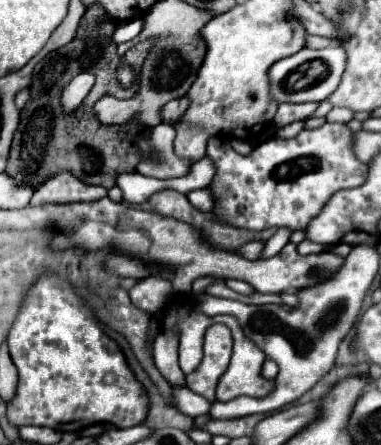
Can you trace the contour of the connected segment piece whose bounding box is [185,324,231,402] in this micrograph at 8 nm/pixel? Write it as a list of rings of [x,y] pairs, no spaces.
[[[223,324],[211,326],[205,333],[203,360],[197,370],[185,376],[187,388],[195,394],[205,396],[209,402],[215,400],[215,386],[227,370],[231,358],[231,332]]]

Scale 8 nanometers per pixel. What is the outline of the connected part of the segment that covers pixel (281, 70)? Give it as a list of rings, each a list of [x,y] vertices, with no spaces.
[[[333,44],[323,50],[311,50],[303,48],[293,56],[287,56],[279,62],[275,62],[269,70],[269,94],[275,102],[323,102],[329,94],[335,92],[341,74],[345,70],[345,52],[341,46]]]

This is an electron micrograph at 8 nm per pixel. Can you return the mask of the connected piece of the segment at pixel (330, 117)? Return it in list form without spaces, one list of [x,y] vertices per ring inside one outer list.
[[[333,108],[325,118],[327,122],[349,122],[353,118],[353,112],[345,108]]]

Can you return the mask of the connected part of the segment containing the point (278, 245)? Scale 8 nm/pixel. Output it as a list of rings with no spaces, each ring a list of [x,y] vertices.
[[[277,230],[277,232],[265,242],[265,248],[263,248],[263,252],[261,252],[261,258],[265,260],[265,258],[271,258],[271,256],[279,254],[281,248],[289,242],[289,234],[291,234],[291,230]]]

